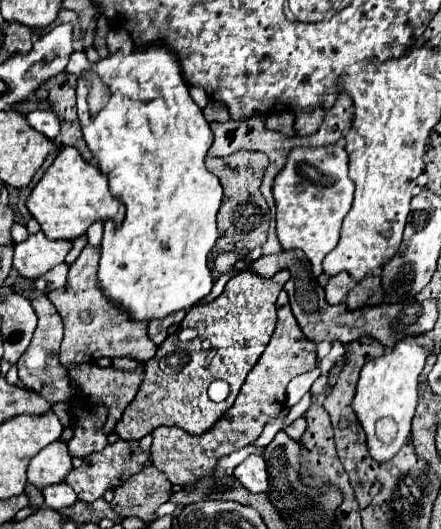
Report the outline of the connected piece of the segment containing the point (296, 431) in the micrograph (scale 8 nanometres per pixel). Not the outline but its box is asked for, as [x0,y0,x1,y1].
[284,417,306,441]

